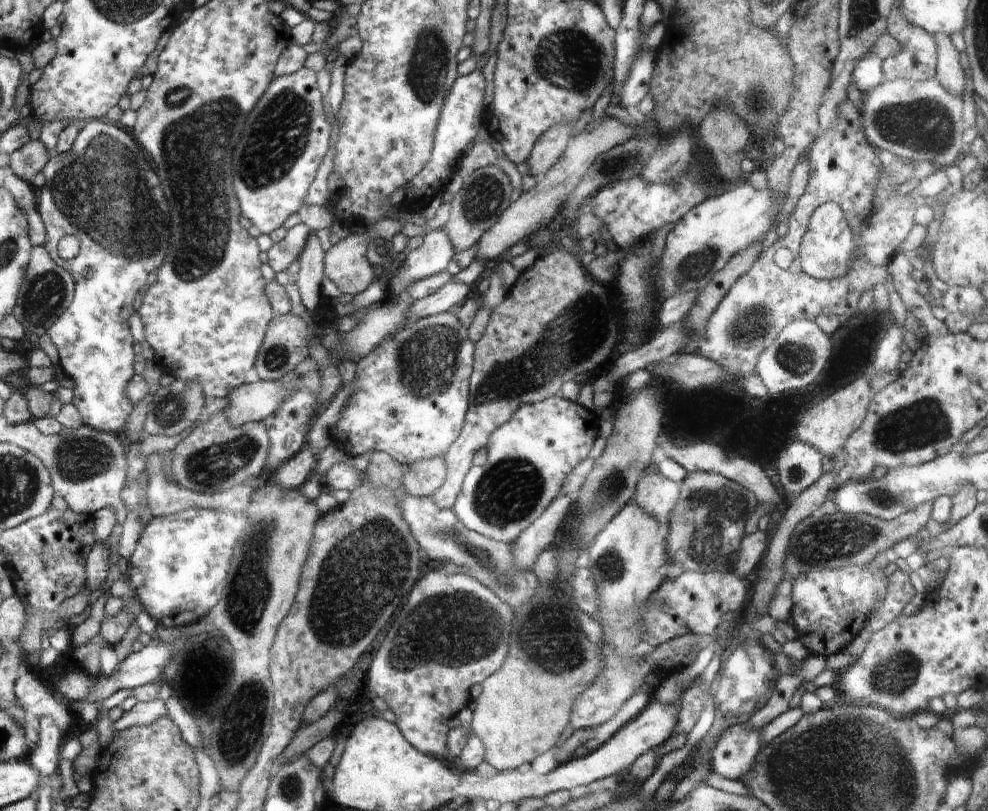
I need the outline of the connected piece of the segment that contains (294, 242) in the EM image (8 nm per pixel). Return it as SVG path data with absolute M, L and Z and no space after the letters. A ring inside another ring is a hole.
M300 223L287 230L285 238L278 244L274 243L267 251L268 264L276 274L284 272L294 260L299 258L310 233L311 230L304 223Z

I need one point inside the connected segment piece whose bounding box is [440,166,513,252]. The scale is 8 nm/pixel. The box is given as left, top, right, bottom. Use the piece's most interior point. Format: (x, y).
(485, 195)

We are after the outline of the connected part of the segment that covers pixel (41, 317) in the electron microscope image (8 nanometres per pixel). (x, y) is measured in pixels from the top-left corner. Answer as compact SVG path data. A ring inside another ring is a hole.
M36 246L32 247L30 252L30 262L28 270L26 271L26 278L20 286L18 292L18 300L14 308L13 315L18 319L18 322L24 326L29 333L36 334L36 336L43 336L47 334L48 328L54 324L73 299L73 292L75 289L74 278L68 274L61 266L58 266L52 260L52 256L46 247Z

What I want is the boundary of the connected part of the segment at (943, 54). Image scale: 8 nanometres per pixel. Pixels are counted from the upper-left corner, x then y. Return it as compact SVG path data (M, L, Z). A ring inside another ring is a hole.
M936 33L933 35L937 44L935 78L950 94L962 96L966 92L965 74L960 65L959 52L952 44L952 38L948 34Z

